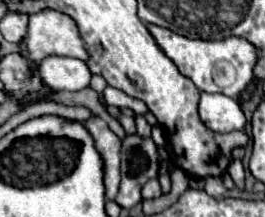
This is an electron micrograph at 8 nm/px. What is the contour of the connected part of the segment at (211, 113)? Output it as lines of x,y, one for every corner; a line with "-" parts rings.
202,93
200,95
200,119
210,131
232,133
242,131
246,117
236,99
220,93

